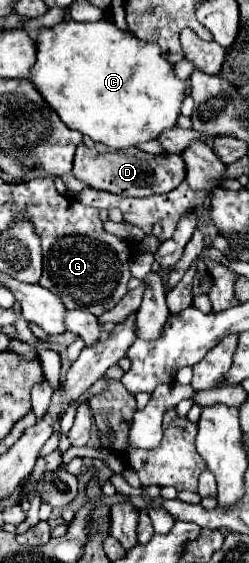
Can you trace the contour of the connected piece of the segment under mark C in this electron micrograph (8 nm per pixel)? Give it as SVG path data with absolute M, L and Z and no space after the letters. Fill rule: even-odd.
M110 20L98 22L60 22L38 34L38 60L30 72L30 82L40 90L62 122L108 146L110 152L126 150L148 140L156 140L164 130L174 128L186 98L186 82L176 78L174 66L164 58L156 42L140 40L128 30L116 28Z

